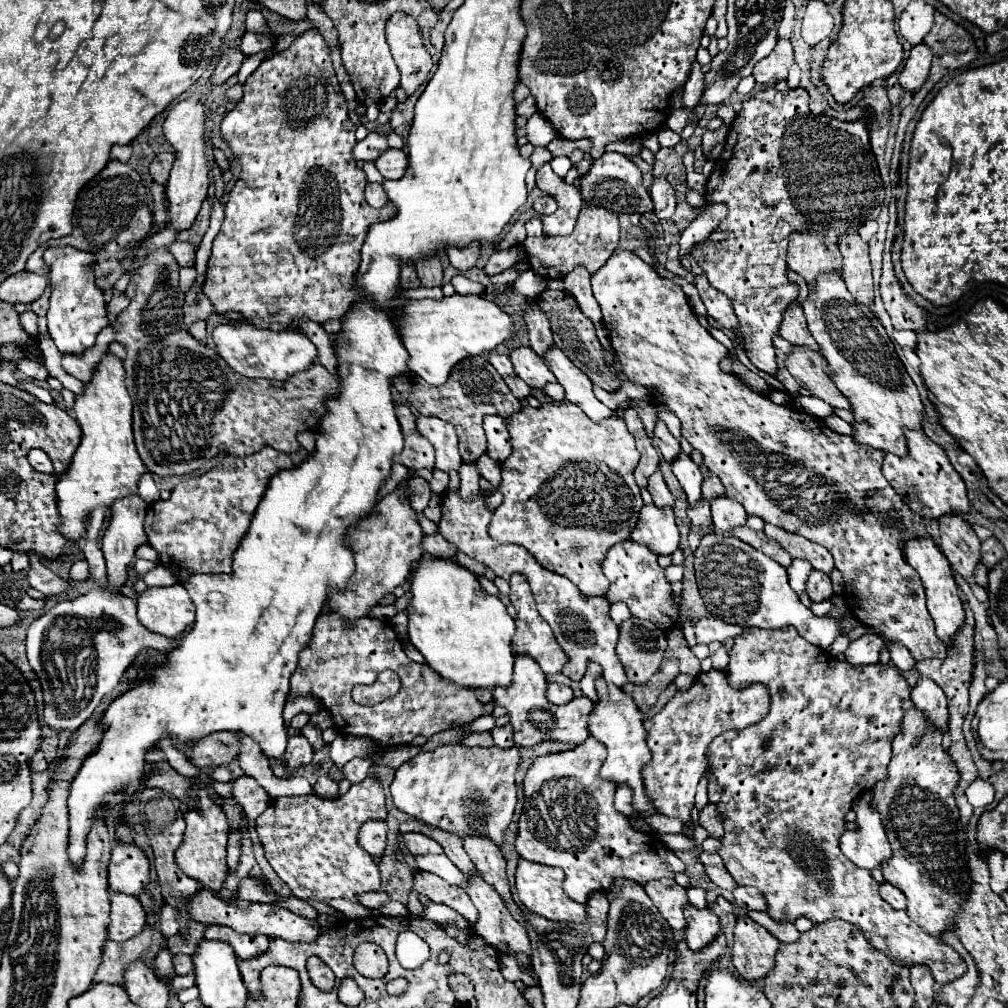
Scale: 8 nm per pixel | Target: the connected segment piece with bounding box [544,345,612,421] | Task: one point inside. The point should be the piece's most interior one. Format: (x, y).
(578, 388)

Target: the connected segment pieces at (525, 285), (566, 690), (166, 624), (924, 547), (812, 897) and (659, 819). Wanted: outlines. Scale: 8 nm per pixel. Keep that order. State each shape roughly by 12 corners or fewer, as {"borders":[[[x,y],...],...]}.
{"borders":[[[532,269],[522,273],[512,289],[524,297],[538,297],[548,285]],[[550,683],[546,697],[552,705],[572,701],[568,685]],[[180,585],[148,587],[140,623],[180,637],[196,607]],[[930,537],[904,545],[918,571],[936,635],[948,645],[964,623],[952,567]],[[748,629],[770,711],[706,751],[718,849],[780,923],[844,919],[938,985],[964,959],[840,851],[912,707],[896,667]],[[650,813],[644,821],[656,833],[680,833],[682,821]]]}

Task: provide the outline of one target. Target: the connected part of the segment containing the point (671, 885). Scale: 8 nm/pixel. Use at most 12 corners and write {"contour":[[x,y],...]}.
{"contour":[[674,879],[644,885],[672,929],[684,929],[686,889]]}

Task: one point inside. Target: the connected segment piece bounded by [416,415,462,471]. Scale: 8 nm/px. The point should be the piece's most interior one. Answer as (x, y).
(442, 436)

